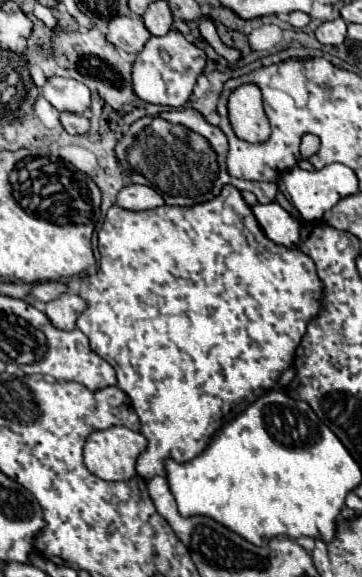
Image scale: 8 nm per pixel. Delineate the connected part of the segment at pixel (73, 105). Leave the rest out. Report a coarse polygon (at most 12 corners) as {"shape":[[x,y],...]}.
{"shape":[[48,78],[42,96],[60,112],[82,114],[90,90],[74,78]]}

